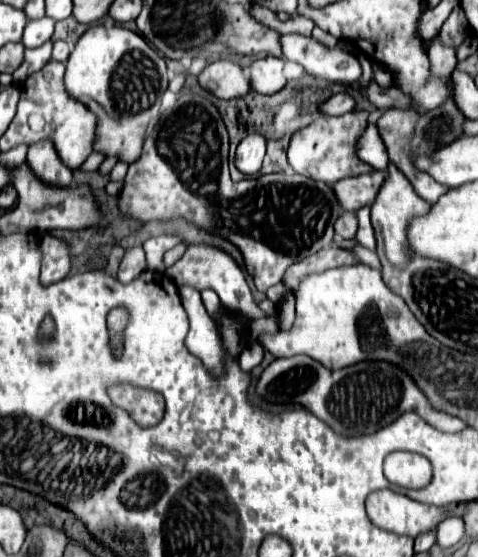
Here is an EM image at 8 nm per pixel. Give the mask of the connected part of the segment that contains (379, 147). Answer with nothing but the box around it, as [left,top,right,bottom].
[357,125,389,169]

